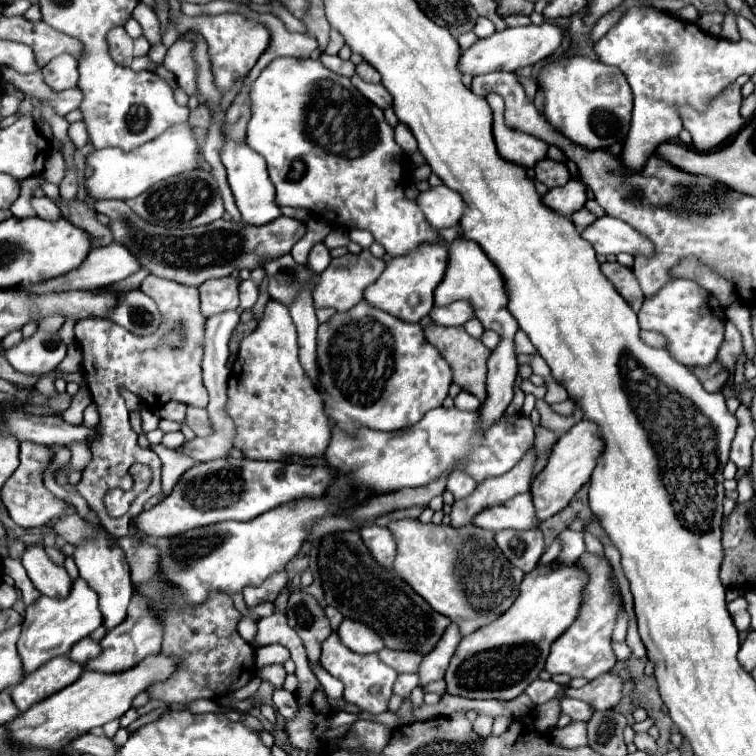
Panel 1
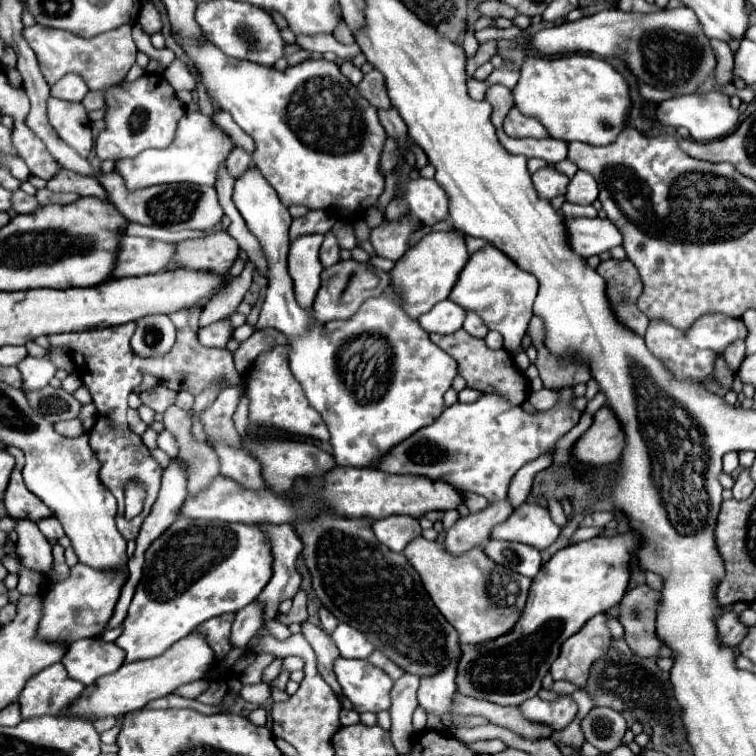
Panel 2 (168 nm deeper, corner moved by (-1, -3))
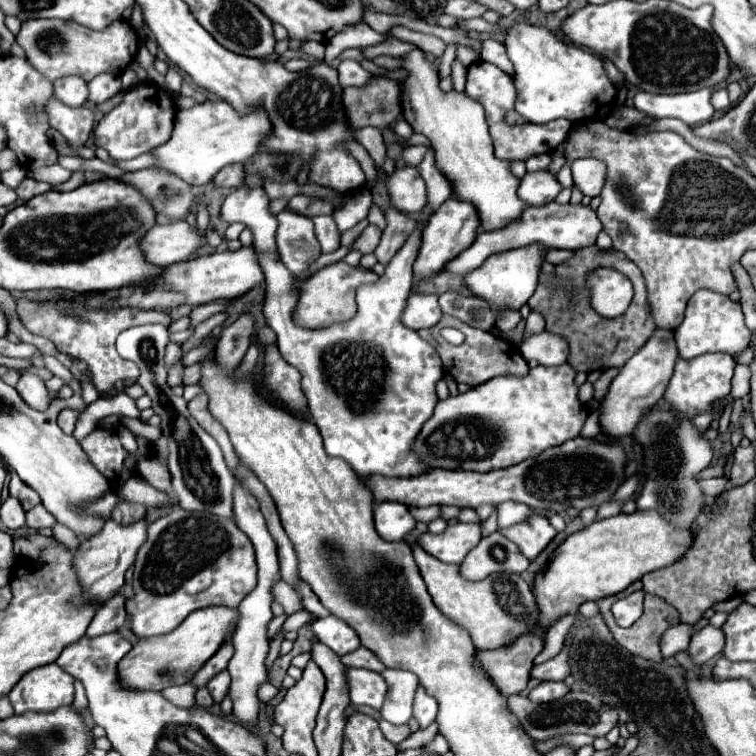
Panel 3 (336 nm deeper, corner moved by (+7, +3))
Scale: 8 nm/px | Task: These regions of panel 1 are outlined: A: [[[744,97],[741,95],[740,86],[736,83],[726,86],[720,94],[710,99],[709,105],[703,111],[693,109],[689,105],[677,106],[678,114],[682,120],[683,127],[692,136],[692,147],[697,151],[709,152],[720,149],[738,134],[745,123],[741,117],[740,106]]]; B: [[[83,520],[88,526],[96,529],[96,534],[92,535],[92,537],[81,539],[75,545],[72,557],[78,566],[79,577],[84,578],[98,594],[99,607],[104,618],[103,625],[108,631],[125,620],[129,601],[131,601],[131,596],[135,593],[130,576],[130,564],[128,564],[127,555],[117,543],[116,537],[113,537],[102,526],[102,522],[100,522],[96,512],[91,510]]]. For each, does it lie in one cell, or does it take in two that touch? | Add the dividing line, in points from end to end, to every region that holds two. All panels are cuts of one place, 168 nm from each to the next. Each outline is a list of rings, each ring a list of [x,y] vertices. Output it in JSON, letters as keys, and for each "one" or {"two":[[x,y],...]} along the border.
{"A":"one","B":"one"}

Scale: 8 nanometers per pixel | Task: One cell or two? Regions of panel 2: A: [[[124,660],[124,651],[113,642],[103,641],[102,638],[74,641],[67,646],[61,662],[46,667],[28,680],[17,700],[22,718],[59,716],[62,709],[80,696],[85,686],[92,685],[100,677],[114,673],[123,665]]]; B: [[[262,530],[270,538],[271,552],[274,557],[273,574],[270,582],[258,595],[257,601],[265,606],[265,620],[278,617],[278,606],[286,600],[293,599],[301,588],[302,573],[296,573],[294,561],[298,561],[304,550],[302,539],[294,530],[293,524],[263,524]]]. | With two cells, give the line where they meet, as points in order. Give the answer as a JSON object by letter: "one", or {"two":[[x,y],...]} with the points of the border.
{"A":{"two":[[62,662],[67,674],[71,678],[79,680],[84,686]]},"B":"one"}

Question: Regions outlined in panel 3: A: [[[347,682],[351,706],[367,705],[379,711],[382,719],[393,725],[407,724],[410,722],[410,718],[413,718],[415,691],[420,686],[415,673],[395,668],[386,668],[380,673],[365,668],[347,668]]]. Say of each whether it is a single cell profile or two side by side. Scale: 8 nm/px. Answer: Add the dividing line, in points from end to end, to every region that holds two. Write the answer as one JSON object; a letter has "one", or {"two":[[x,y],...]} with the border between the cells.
{"A":{"two":[[380,673],[387,685],[387,691],[379,711]]}}

